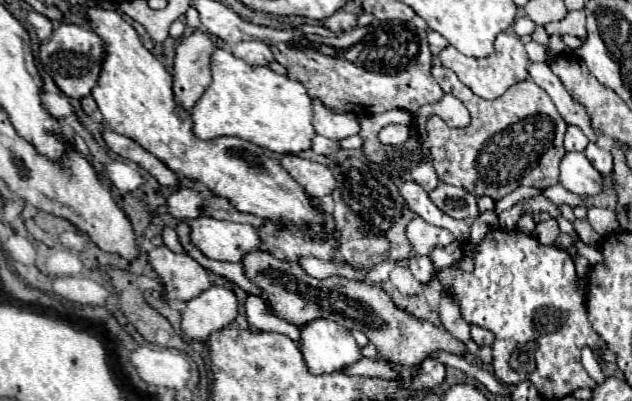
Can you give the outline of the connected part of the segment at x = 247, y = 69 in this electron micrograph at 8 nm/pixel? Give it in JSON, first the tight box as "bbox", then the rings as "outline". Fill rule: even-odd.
{"bbox":[190,49,316,155],"outline":[[[216,49],[212,53],[212,83],[204,91],[204,95],[196,101],[190,115],[194,121],[194,135],[198,139],[216,139],[222,135],[228,137],[240,137],[244,141],[250,141],[262,149],[280,153],[280,155],[298,155],[302,151],[308,151],[312,147],[312,139],[316,137],[314,125],[312,125],[312,101],[296,79],[290,79],[286,75],[278,75],[270,71],[268,67],[252,67],[242,59],[236,59],[228,49]]]}

